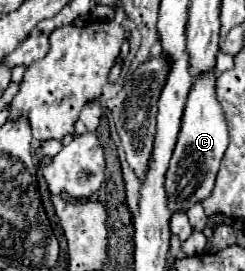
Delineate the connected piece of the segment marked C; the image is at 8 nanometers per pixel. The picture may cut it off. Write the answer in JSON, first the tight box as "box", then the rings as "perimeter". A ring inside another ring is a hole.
{"box":[164,69,228,213],"perimeter":[[[210,69],[210,73],[202,73],[202,77],[196,77],[192,83],[192,89],[186,99],[184,115],[182,115],[178,143],[166,173],[164,187],[168,195],[168,207],[172,213],[188,211],[194,203],[204,201],[212,193],[214,179],[226,149],[228,149],[228,125],[226,125],[222,107],[218,105],[216,77],[214,77],[214,71]]]}

